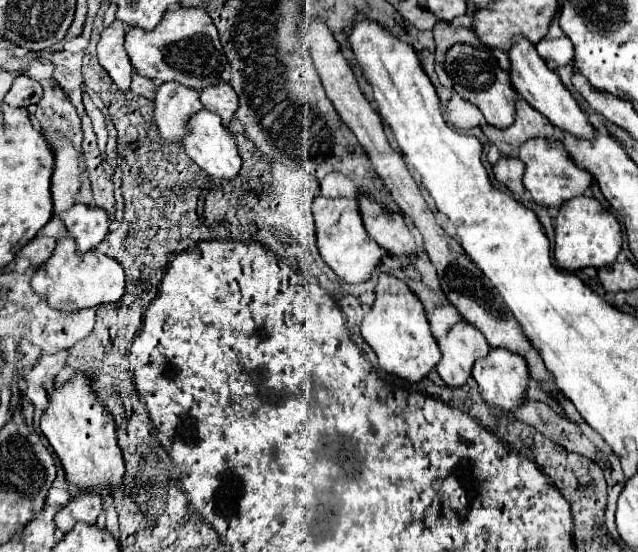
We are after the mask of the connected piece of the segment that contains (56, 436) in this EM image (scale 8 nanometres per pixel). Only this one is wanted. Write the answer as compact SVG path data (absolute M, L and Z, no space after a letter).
M74 371L62 385L54 385L54 391L48 395L48 407L40 417L40 429L60 457L70 483L84 491L94 485L100 489L114 489L122 483L124 461L116 441L114 417L98 403L84 373Z

